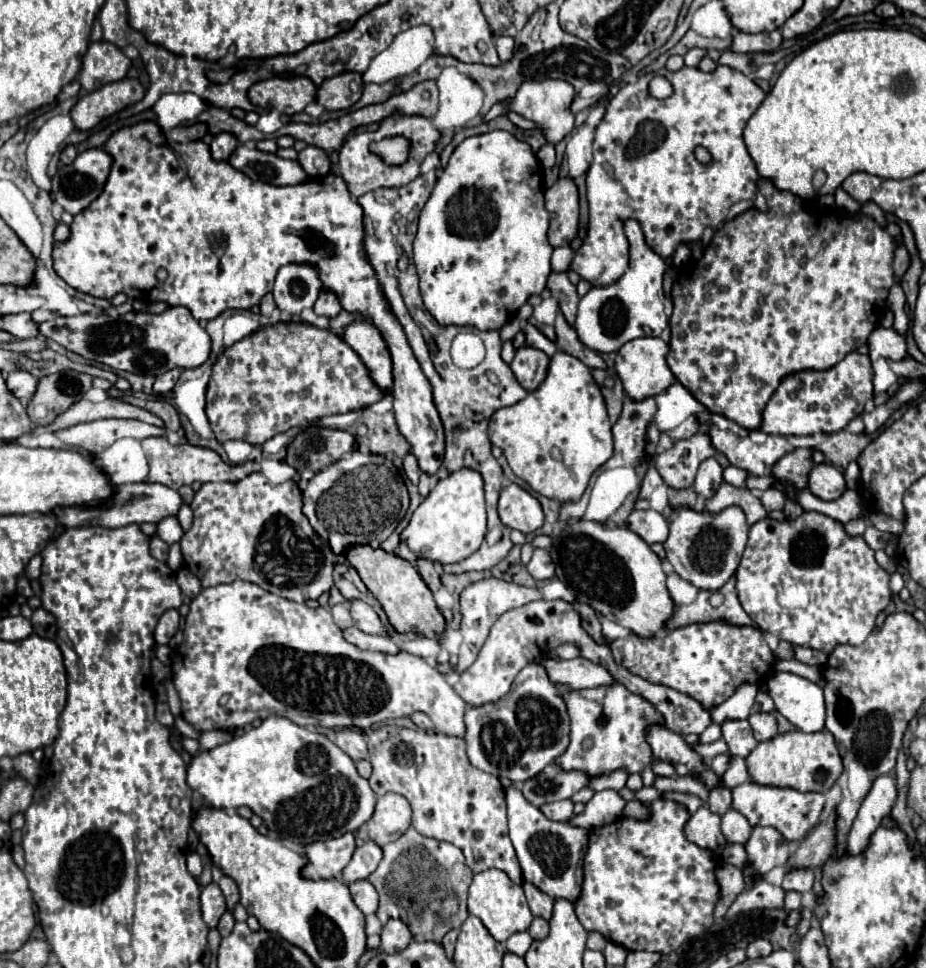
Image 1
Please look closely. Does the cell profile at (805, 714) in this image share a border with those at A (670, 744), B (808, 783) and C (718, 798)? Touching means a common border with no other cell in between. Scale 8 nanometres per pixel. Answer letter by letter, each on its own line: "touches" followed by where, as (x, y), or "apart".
A: apart
B: touches (808, 732)
C: apart

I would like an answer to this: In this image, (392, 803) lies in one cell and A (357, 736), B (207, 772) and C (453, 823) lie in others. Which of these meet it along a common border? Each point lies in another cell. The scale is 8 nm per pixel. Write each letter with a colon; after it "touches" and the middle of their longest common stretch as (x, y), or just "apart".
A: apart
B: touches (373, 811)
C: touches (405, 798)

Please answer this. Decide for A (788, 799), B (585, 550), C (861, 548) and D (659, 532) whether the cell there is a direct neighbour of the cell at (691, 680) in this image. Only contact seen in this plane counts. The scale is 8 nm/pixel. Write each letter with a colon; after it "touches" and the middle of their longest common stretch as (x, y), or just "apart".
A: apart
B: touches (648, 636)
C: touches (759, 628)
D: apart

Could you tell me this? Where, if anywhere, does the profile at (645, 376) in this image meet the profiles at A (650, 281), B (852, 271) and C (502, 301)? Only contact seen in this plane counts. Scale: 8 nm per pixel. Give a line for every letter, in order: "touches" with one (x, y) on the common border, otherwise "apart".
A: touches (630, 340)
B: touches (667, 363)
C: apart

